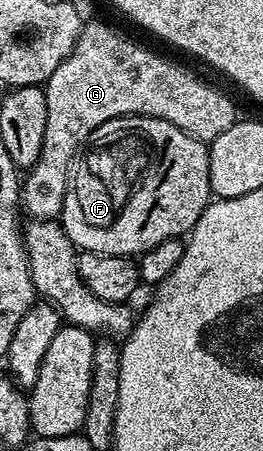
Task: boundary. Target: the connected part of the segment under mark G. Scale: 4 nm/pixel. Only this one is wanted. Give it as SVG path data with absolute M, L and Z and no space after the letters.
M85 23L80 29L80 37L74 50L50 74L43 85L46 98L46 134L42 138L42 150L38 154L38 162L27 169L22 180L22 208L33 220L56 220L64 209L64 195L68 185L68 168L72 157L80 149L88 135L98 126L116 120L120 116L149 116L170 122L170 126L178 126L186 134L196 140L210 142L222 134L222 130L230 130L230 126L238 119L236 104L224 92L219 92L212 84L199 80L188 68L127 40L120 32L115 32L108 24Z

